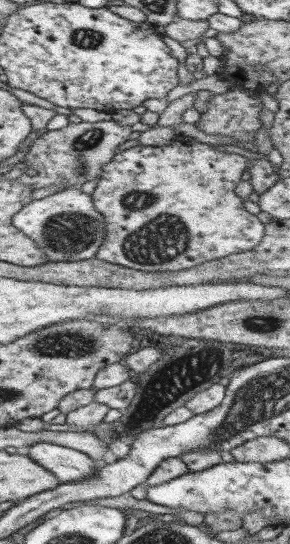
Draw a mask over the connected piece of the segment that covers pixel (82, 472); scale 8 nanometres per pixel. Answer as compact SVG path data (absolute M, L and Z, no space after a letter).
M46 440L28 445L26 456L53 475L60 484L87 478L96 470L94 461L86 454Z

